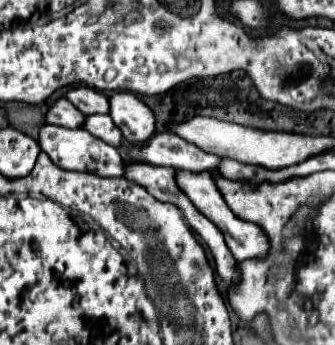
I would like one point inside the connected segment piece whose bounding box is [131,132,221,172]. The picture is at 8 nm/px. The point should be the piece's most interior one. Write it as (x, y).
(167, 149)

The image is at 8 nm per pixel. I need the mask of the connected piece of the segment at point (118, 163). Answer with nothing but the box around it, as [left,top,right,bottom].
[39,124,125,178]

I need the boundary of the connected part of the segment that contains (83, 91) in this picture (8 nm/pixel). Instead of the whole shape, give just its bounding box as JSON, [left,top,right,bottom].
[67,86,109,116]

